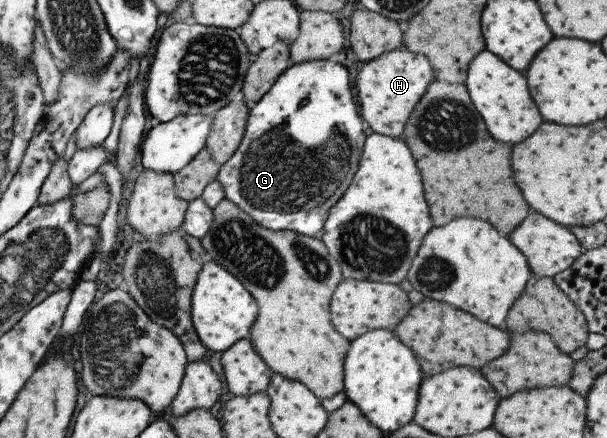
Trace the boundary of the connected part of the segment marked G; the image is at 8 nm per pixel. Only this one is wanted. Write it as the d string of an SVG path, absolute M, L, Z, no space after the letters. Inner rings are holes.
M325 59L302 62L290 66L283 74L275 79L275 83L271 85L271 89L263 95L263 98L259 99L259 102L256 102L249 109L247 125L245 125L245 131L239 147L235 149L235 153L231 155L231 158L227 159L227 162L220 166L216 175L216 181L223 189L224 199L227 199L229 203L233 203L235 207L239 207L240 211L249 215L251 220L257 223L259 227L263 227L263 229L271 231L295 231L295 235L319 238L323 231L323 223L325 223L327 211L330 211L331 207L343 196L347 187L351 185L353 175L355 175L357 165L359 165L359 157L361 157L366 137L365 133L363 133L364 120L357 113L357 109L359 109L359 105L355 101L355 93L351 91L348 71L340 63Z

